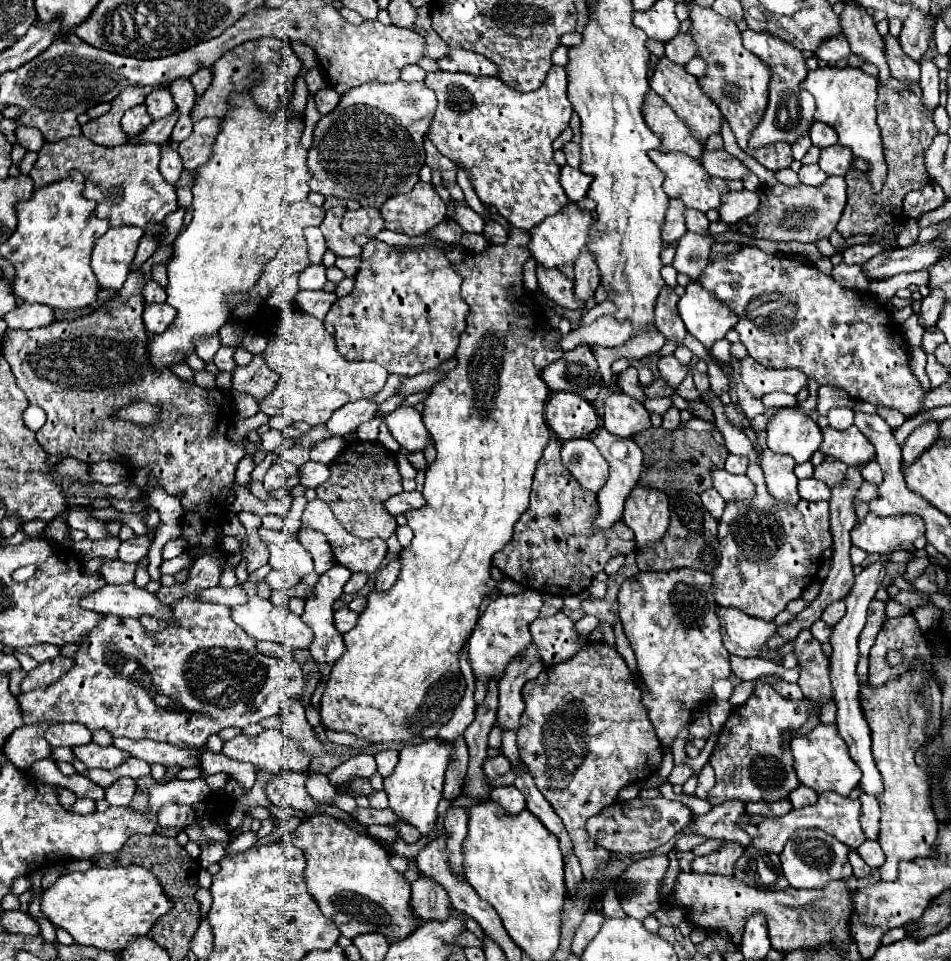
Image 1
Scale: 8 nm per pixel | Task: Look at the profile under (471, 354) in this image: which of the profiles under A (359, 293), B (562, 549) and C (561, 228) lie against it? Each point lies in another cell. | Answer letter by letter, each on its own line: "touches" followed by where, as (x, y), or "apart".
A: touches (466, 306)
B: touches (528, 503)
C: touches (527, 244)

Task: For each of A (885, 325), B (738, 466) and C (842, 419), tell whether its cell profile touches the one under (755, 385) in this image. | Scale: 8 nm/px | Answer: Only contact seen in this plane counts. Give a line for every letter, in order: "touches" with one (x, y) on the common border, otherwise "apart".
A: touches (778, 368)
B: apart
C: apart

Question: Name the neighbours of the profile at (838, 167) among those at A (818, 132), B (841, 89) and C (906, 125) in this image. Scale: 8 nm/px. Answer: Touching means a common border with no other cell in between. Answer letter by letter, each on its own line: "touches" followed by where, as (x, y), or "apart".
A: touches (829, 146)
B: touches (846, 147)
C: touches (849, 166)

